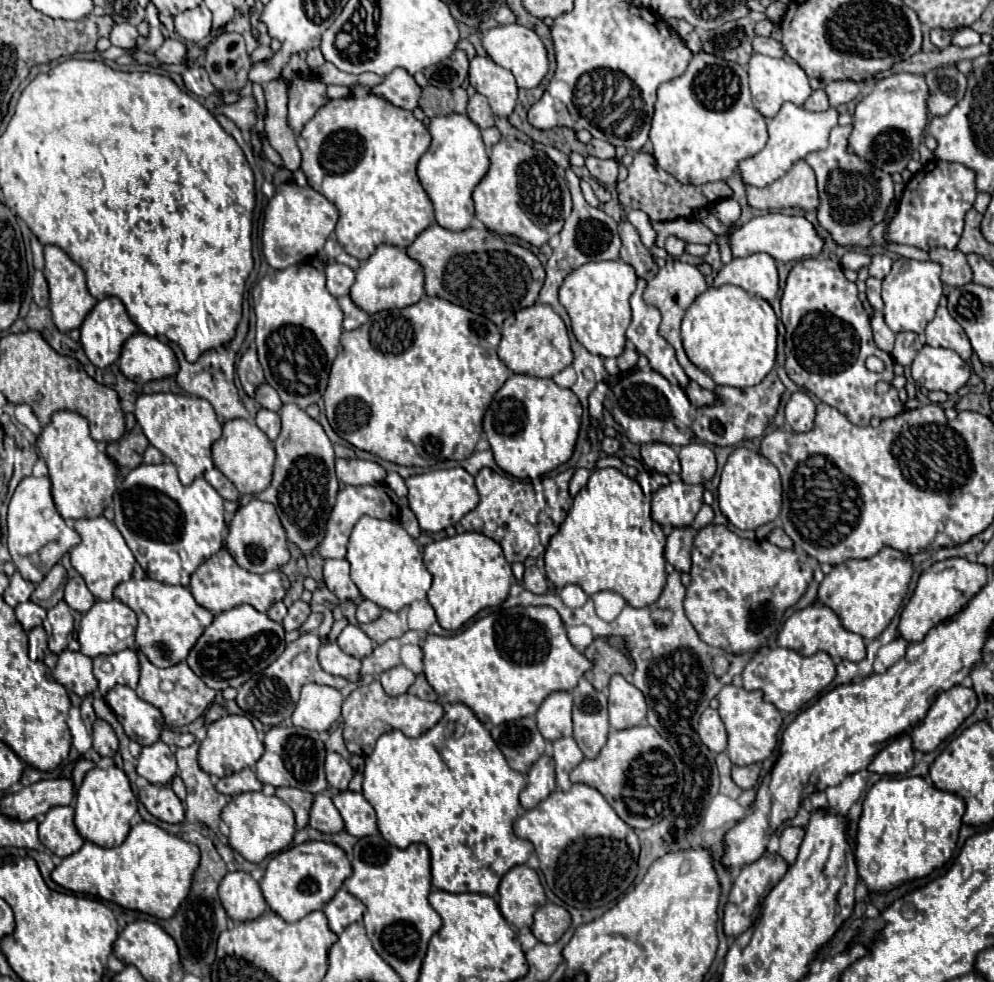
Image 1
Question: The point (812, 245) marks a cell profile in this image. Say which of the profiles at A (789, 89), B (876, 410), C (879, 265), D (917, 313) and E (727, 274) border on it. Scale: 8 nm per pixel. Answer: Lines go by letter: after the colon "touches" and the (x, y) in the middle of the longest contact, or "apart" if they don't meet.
A: apart
B: touches (807, 257)
C: apart
D: apart
E: touches (758, 252)

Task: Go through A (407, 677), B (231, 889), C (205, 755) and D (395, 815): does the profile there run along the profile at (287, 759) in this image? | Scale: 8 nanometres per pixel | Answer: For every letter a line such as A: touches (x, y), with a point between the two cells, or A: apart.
A: apart
B: apart
C: touches (263, 752)
D: apart

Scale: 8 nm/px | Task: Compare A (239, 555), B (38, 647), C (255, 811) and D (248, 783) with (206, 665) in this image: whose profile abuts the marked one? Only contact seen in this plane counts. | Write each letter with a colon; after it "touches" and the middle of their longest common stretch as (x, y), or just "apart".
A: apart
B: apart
C: apart
D: apart

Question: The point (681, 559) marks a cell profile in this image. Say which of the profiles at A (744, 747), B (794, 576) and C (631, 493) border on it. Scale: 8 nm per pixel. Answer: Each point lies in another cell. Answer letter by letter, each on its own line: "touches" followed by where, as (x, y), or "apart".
A: apart
B: touches (690, 551)
C: touches (663, 550)

